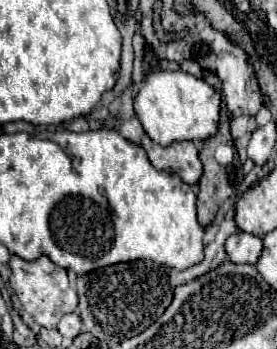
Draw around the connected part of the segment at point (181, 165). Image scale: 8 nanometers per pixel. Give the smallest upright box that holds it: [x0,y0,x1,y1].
[141,136,203,184]

